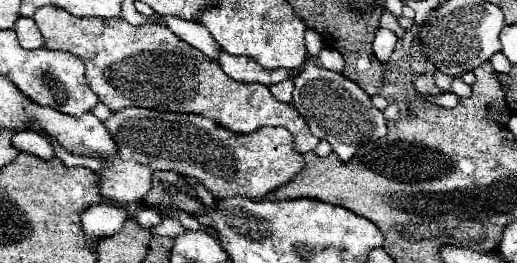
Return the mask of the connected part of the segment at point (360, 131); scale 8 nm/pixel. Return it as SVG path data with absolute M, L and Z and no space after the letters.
M307 30L305 46L307 46L307 60L303 64L303 72L293 78L295 84L293 106L307 120L311 132L317 138L327 140L341 160L349 160L361 144L379 140L381 136L387 134L385 118L355 82L349 82L339 72L331 72L315 64L315 54L323 48L323 40L317 32Z

